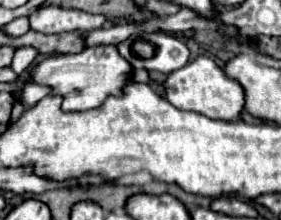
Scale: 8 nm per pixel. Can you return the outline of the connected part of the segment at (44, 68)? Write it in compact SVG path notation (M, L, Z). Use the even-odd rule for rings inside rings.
M96 45L96 47L86 47L82 53L60 53L60 55L50 55L42 63L34 65L30 71L30 83L46 85L50 87L52 95L62 97L62 111L88 111L94 107L100 107L108 95L122 95L124 87L130 85L132 81L132 65L118 53L116 45Z

